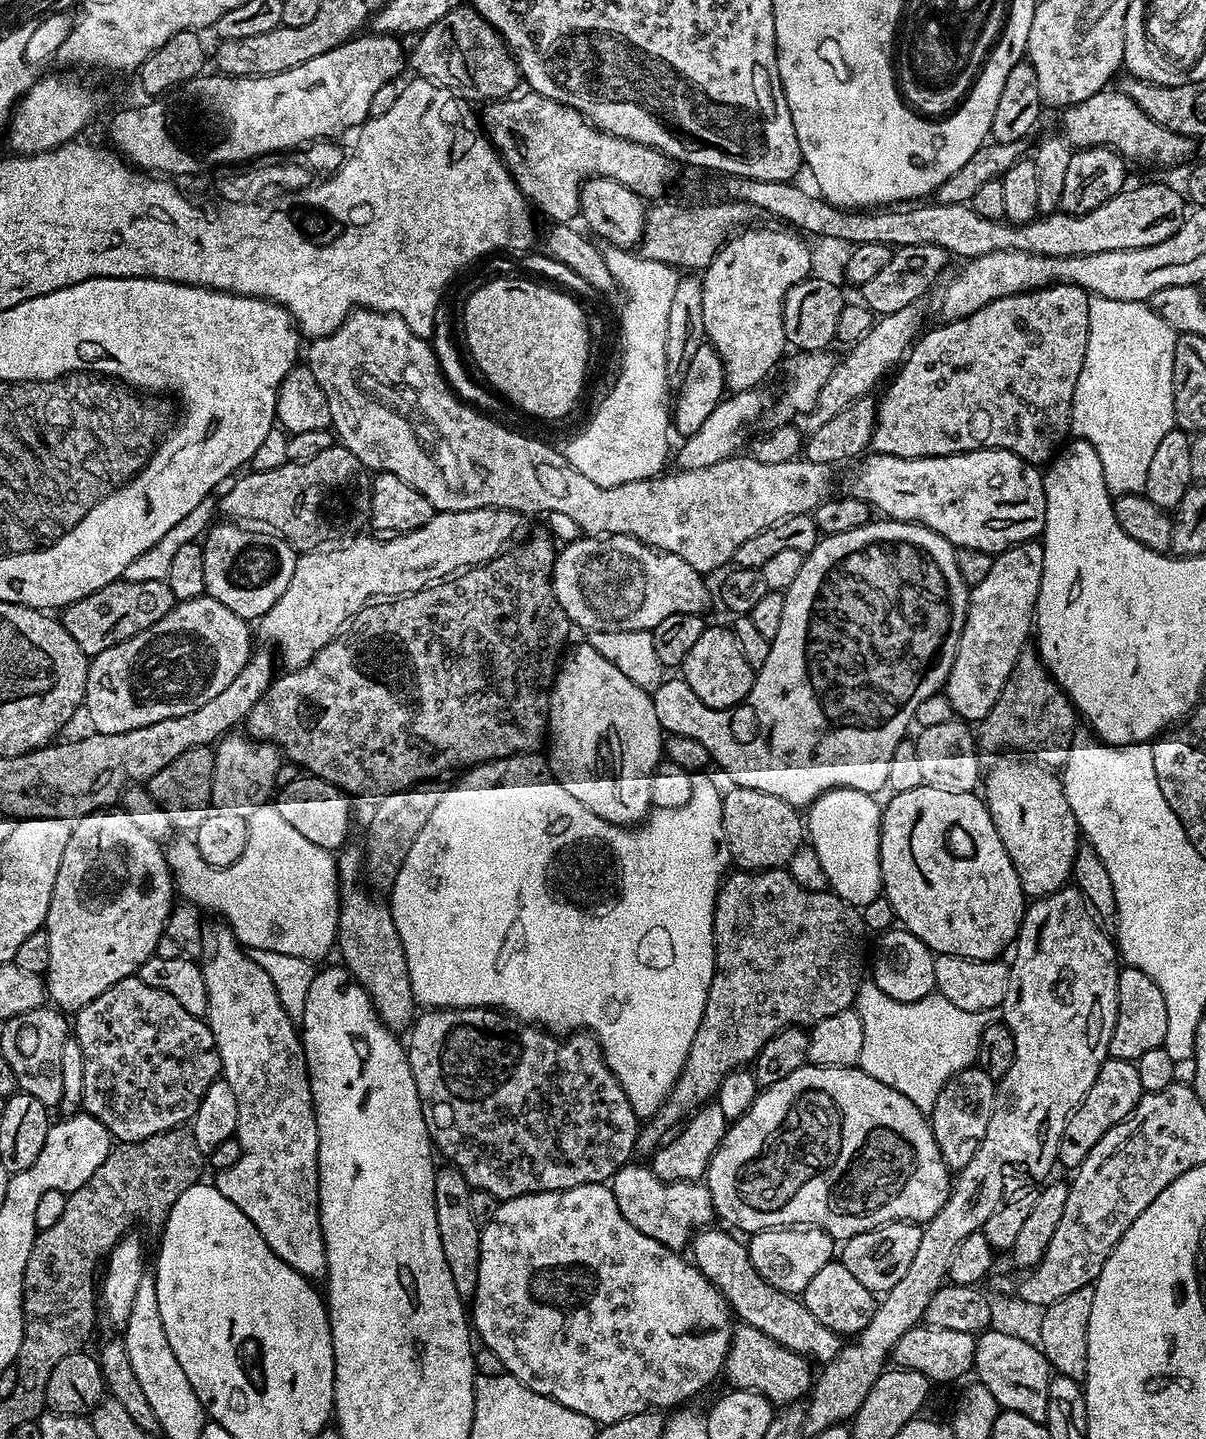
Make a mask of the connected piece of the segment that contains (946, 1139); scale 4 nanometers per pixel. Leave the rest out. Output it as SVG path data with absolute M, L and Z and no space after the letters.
M978 1066L963 1068L961 1072L955 1072L942 1086L942 1090L938 1094L938 1102L934 1102L930 1113L930 1123L934 1138L938 1142L938 1150L949 1169L964 1168L966 1162L970 1162L970 1158L974 1158L978 1146L982 1146L982 1138L986 1138L986 1126L990 1126L990 1114L994 1110L996 1086L997 1081L992 1080L990 1074L986 1074Z

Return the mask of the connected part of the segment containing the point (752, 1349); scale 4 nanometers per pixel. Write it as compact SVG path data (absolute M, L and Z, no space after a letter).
M747 1326L733 1331L728 1356L724 1359L724 1372L733 1389L747 1388L749 1392L762 1394L776 1406L792 1406L809 1395L814 1383L814 1368L812 1372L811 1367L808 1357L786 1350L786 1346L774 1342L774 1338L762 1334L762 1330Z

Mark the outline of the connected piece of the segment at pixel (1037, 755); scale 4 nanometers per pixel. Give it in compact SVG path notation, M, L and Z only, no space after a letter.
M1026 648L1020 652L999 699L977 723L974 735L981 753L1014 748L1030 755L1031 761L1043 768L1060 770L1069 757L1077 727L1078 713L1071 700L1044 667L1039 653Z

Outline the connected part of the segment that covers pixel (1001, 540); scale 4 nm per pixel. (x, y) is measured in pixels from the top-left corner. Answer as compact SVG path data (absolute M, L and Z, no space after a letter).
M979 448L953 456L934 458L898 458L868 454L855 465L856 473L848 480L847 495L857 496L876 508L889 520L921 524L946 538L956 548L969 548L999 554L1016 544L1035 540L1043 533L1046 522L1044 478L1037 465L1018 458L1010 450Z

